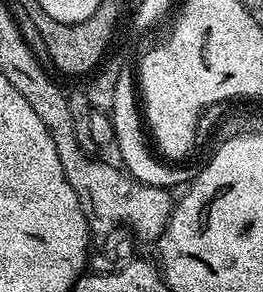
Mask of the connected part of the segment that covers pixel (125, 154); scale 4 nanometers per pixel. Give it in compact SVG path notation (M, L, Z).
M122 66L119 73L118 84L114 92L114 106L110 113L112 119L112 129L114 135L114 148L117 149L121 159L120 164L130 176L136 178L137 181L143 182L147 186L159 186L161 188L173 189L175 185L187 185L197 177L198 168L193 167L165 167L157 157L151 153L147 143L149 144L141 105L139 102L139 93L135 80L135 73L129 69L129 66Z

